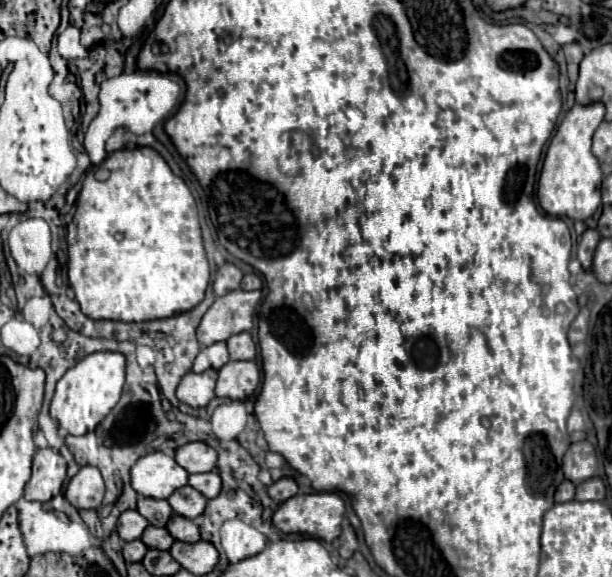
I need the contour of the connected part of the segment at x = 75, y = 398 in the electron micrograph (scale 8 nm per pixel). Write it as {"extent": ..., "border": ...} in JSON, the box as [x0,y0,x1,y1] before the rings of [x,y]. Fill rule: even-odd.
{"extent":[51,351,125,435],"border":[[[99,351],[87,355],[57,381],[55,395],[51,401],[51,417],[69,435],[85,435],[87,431],[93,431],[103,421],[103,417],[117,405],[123,383],[125,383],[125,357],[121,353]]]}

